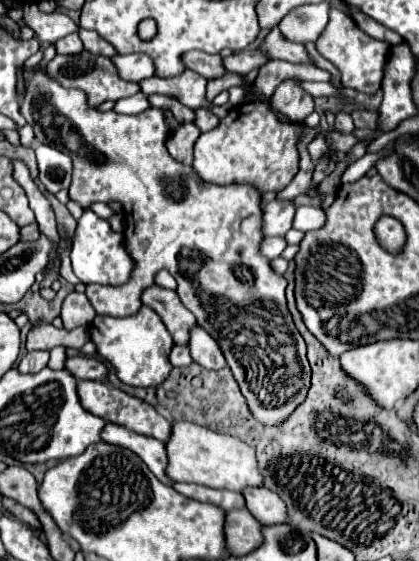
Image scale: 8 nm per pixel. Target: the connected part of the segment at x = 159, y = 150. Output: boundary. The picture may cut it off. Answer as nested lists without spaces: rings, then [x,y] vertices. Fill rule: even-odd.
[[[40,66],[24,68],[24,96],[22,96],[22,102],[20,102],[20,110],[22,110],[22,116],[26,118],[26,122],[34,128],[34,134],[36,134],[38,142],[54,146],[54,148],[58,148],[62,152],[70,150],[68,154],[72,158],[73,173],[69,187],[69,197],[72,200],[76,201],[83,210],[90,210],[90,205],[94,204],[94,202],[104,202],[104,204],[120,202],[122,204],[124,218],[126,218],[124,238],[126,238],[126,248],[130,252],[130,258],[134,260],[134,276],[130,276],[130,280],[126,284],[122,284],[122,286],[104,286],[104,284],[90,284],[90,286],[86,286],[86,296],[88,296],[88,300],[92,298],[94,310],[98,314],[110,314],[110,316],[130,316],[130,314],[134,314],[140,308],[140,294],[142,294],[142,290],[154,284],[154,274],[158,270],[166,268],[178,282],[176,294],[180,296],[182,304],[188,306],[188,310],[196,316],[198,326],[202,326],[218,342],[218,346],[222,348],[226,364],[232,370],[236,382],[240,384],[240,390],[242,390],[244,398],[248,400],[248,406],[250,406],[254,418],[260,420],[262,424],[268,424],[268,426],[284,422],[294,412],[294,408],[298,404],[302,404],[302,400],[308,394],[308,388],[310,388],[310,366],[308,366],[308,360],[306,360],[306,344],[304,344],[300,332],[296,330],[296,326],[292,322],[292,314],[290,314],[290,310],[286,306],[286,286],[288,286],[288,282],[286,282],[286,278],[282,274],[276,274],[274,268],[270,266],[270,260],[266,260],[266,256],[262,256],[258,252],[258,248],[260,248],[260,244],[264,240],[264,236],[262,236],[262,194],[258,192],[258,188],[254,188],[254,184],[218,186],[218,184],[204,182],[196,174],[192,174],[190,166],[170,158],[170,154],[166,150],[166,140],[170,136],[170,128],[166,124],[164,110],[148,108],[148,110],[144,110],[142,114],[136,114],[136,116],[124,116],[124,114],[118,114],[114,110],[112,112],[100,112],[98,108],[90,108],[86,104],[86,94],[84,92],[60,86],[56,80],[50,80],[48,72],[44,68],[40,68]]]

